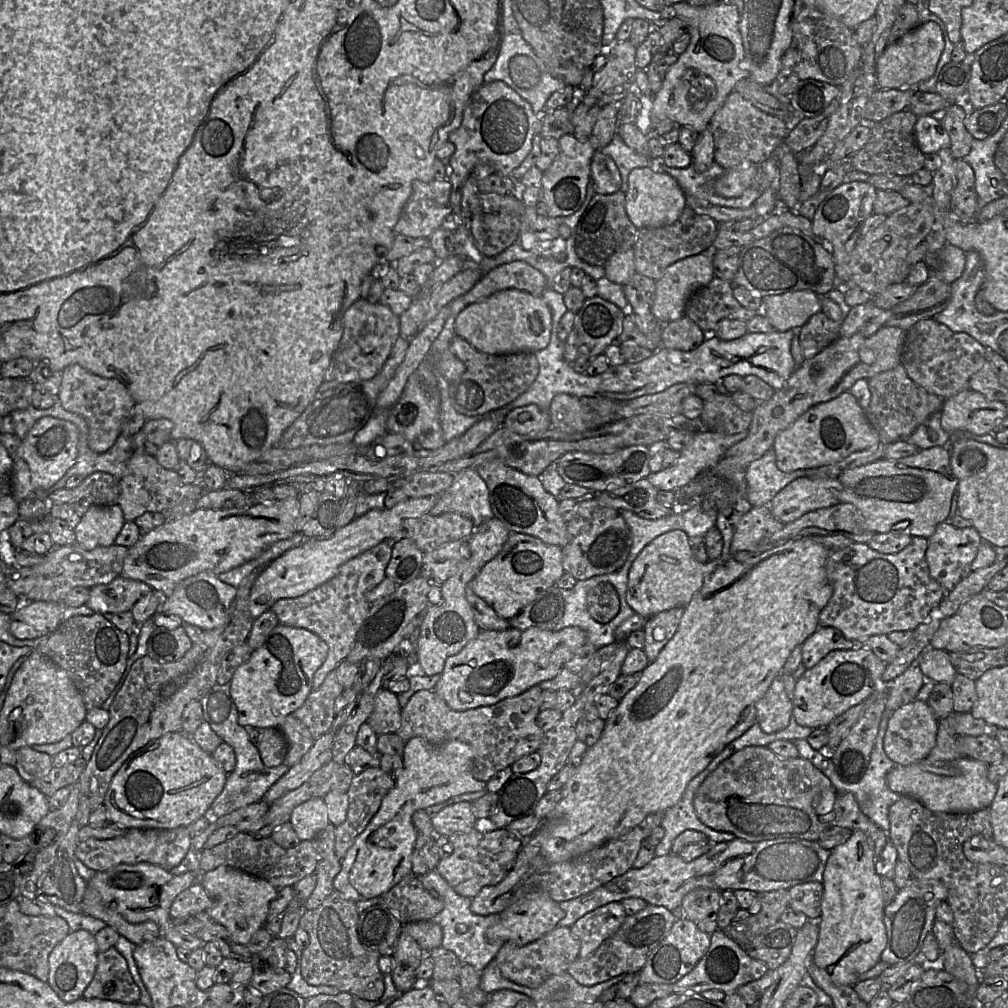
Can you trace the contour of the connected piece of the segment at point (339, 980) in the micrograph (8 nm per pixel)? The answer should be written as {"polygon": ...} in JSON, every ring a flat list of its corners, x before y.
{"polygon":[[335,890,319,907,305,911,299,926,309,934,310,941,302,951,301,973,310,985,332,986,353,997,378,1001,384,993,384,967,390,958,362,945,357,931,359,916,356,902]]}

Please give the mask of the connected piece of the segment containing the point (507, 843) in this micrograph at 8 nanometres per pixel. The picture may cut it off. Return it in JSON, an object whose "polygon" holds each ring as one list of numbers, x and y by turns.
{"polygon":[[506,828,496,830,472,829,449,838,453,852,439,860,436,871,461,896,475,898,486,886,502,882,513,869,518,853,526,839,522,839]]}

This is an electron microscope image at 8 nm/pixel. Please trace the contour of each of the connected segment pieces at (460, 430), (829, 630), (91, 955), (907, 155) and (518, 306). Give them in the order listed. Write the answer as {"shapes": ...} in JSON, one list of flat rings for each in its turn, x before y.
{"shapes":[[[442,377,438,378,438,387,441,396,440,405,440,425,443,431,443,438,445,442,462,436,470,427,480,421,482,416,465,416,458,413,450,400,449,382]],[[819,626,801,644,802,664,810,669,815,666,822,658,833,650,849,650,857,644,846,639,843,634,834,627]],[[86,930,70,932,49,955,49,977,47,984,66,1003,82,998,91,983,98,962,98,948,95,936]],[[907,108,876,124,868,124,871,128,871,136,863,148,851,157,853,170,869,175,911,176,923,168,926,156,919,149,915,139,917,119,918,117]],[[517,289,501,290,465,307,455,320,455,336,490,355,535,353,550,343,552,313,541,298]]]}

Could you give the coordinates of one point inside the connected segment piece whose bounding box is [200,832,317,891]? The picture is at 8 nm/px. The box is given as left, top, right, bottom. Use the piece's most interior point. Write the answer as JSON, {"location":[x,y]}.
{"location":[262,858]}

